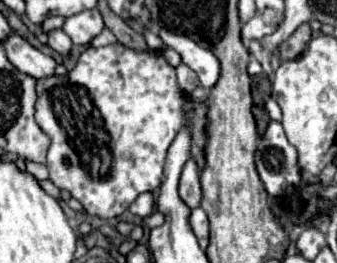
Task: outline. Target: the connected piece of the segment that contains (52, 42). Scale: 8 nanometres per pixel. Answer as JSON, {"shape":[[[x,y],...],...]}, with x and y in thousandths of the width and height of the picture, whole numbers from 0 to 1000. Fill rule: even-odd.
{"shape":[[[166,110],[166,118],[142,125],[142,171],[160,194],[184,202],[184,217],[208,217],[214,209],[214,156],[208,156],[208,141],[184,110]]]}

